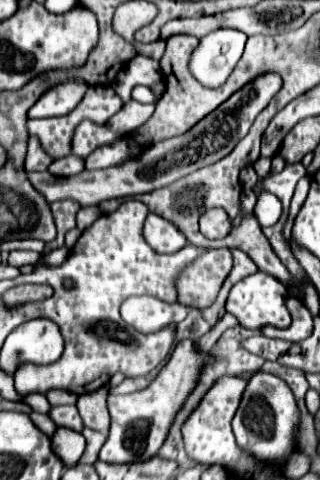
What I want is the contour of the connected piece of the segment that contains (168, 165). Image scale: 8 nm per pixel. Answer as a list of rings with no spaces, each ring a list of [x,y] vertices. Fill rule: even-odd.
[[[262,73],[256,79],[252,79],[252,83],[246,83],[242,89],[238,89],[214,113],[210,113],[200,123],[196,123],[188,133],[150,145],[148,151],[144,151],[140,159],[132,159],[132,163],[126,163],[124,167],[112,167],[112,171],[86,171],[84,169],[82,173],[72,175],[72,177],[56,177],[48,171],[42,171],[42,173],[28,171],[28,175],[34,187],[40,193],[44,193],[44,197],[50,203],[70,197],[70,199],[76,199],[82,207],[100,205],[102,201],[114,199],[114,197],[134,197],[140,193],[150,193],[150,191],[168,187],[174,181],[190,175],[192,171],[198,171],[226,157],[236,147],[236,143],[242,137],[246,137],[256,115],[270,103],[270,99],[280,89],[282,89],[282,77],[278,73]]]

